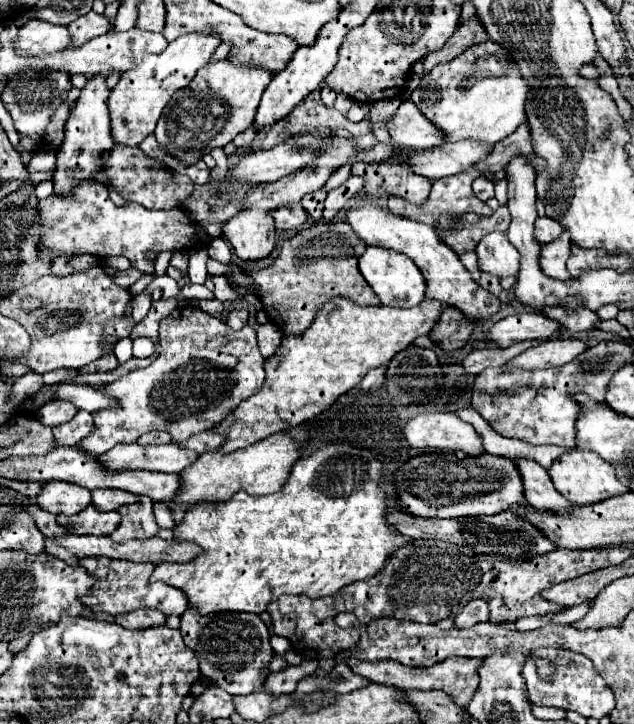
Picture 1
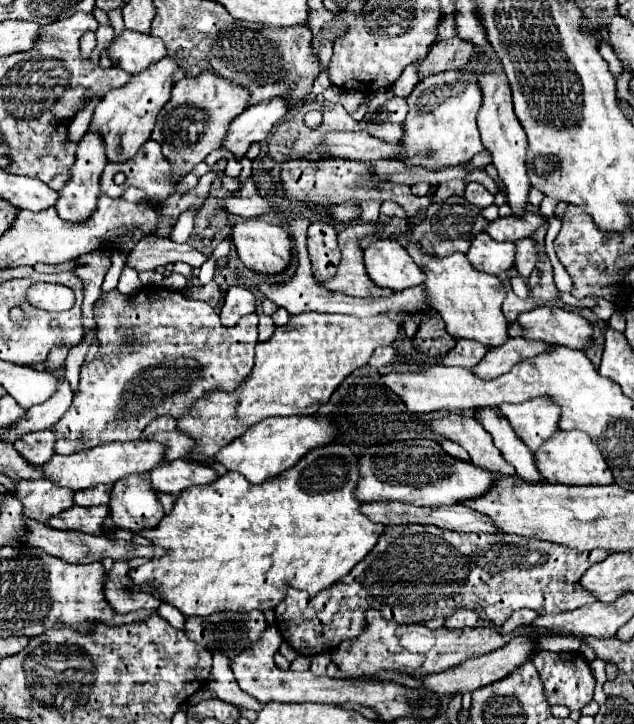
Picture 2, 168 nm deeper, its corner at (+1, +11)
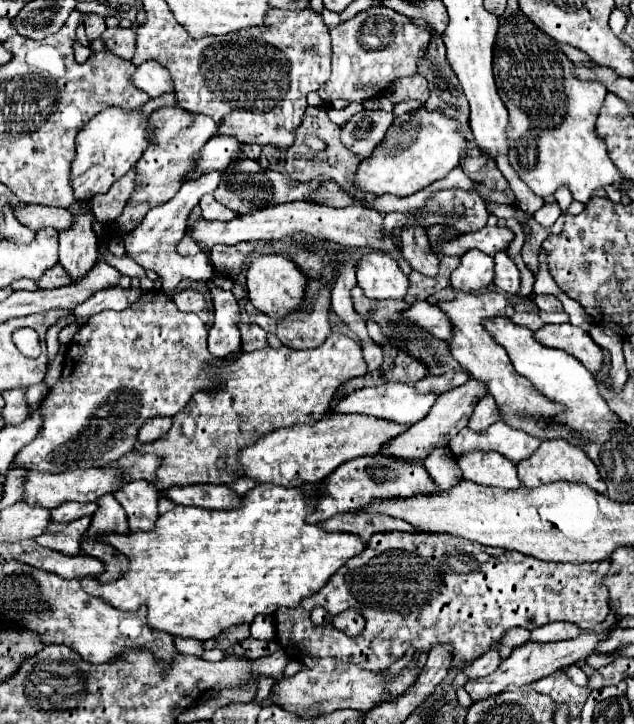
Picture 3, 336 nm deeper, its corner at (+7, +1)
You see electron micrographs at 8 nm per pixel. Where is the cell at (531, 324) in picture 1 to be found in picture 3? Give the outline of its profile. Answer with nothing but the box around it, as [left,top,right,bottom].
[535,324,603,374]

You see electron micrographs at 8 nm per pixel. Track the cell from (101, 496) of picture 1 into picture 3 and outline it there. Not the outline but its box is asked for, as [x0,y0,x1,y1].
[51,502,97,522]

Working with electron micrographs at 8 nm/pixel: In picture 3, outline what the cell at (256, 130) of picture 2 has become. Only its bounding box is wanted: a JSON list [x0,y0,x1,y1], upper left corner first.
[191,136,239,174]

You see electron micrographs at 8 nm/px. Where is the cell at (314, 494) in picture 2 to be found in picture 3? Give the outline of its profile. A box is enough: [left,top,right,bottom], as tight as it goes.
[81,482,365,642]

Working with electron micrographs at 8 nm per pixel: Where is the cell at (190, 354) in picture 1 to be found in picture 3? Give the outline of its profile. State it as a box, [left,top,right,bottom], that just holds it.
[13,292,219,472]

